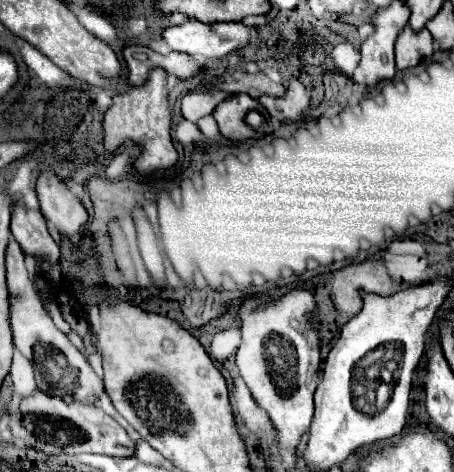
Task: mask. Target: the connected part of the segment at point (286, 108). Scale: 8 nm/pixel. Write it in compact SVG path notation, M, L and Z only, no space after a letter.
M290 78L284 98L260 96L258 100L264 104L264 108L270 112L270 116L276 116L280 122L284 122L284 120L296 122L310 108L310 96L298 78Z

